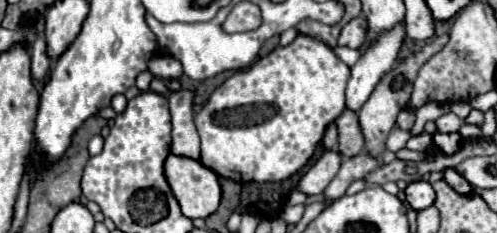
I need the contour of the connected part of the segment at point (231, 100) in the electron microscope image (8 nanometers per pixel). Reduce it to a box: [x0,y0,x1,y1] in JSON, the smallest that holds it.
[195,35,351,183]

